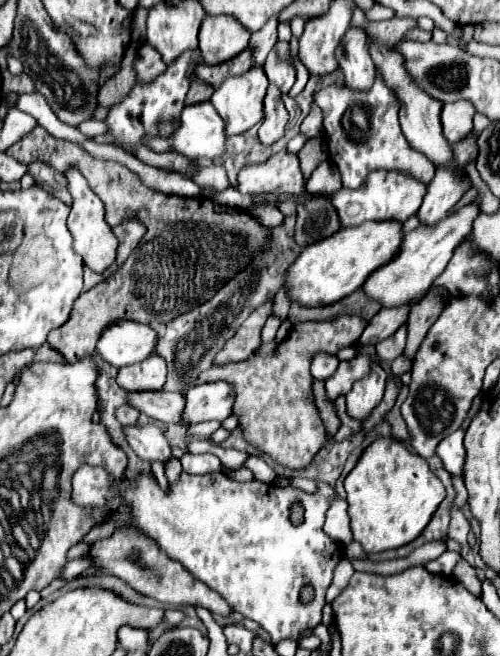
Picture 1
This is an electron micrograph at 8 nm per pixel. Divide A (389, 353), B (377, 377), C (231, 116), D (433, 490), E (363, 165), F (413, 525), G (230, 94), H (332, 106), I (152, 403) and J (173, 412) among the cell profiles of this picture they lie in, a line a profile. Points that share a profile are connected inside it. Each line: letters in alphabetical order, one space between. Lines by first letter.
A
B
C G
D F
E H
I J

